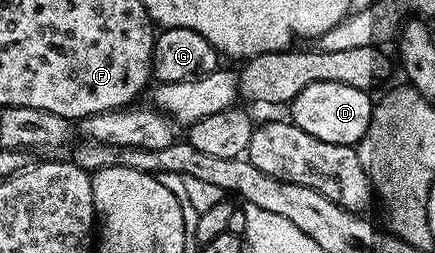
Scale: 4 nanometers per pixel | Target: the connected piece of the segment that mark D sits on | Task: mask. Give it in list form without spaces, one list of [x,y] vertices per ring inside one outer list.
[[[309,83],[309,87],[305,87],[290,101],[289,120],[297,127],[301,127],[301,131],[309,131],[309,135],[313,135],[313,139],[321,139],[321,143],[337,143],[355,147],[369,129],[373,112],[371,97],[372,94],[368,90],[349,87],[345,83]]]

